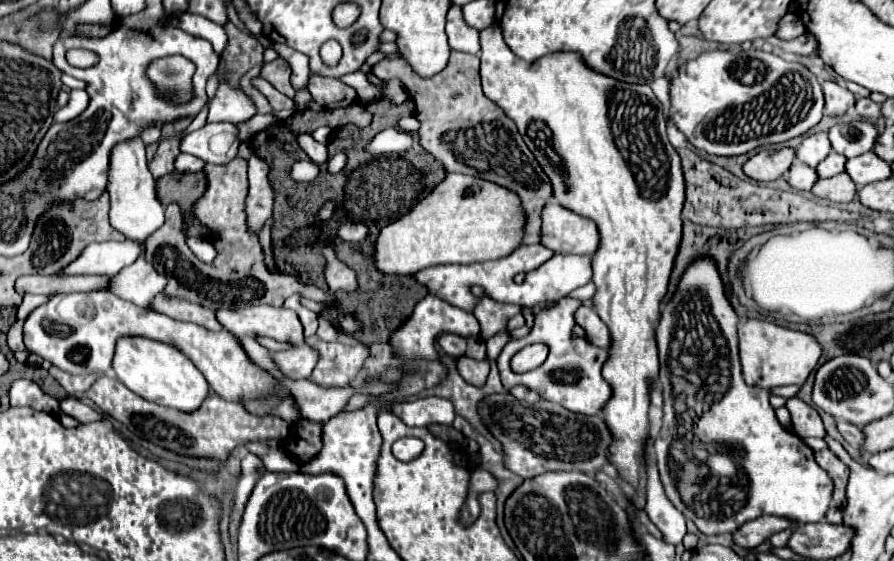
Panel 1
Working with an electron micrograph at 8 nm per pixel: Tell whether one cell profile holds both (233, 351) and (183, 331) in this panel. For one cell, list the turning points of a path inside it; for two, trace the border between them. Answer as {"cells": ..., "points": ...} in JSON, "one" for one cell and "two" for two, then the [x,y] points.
{"cells":"one","points":[[196,331]]}

